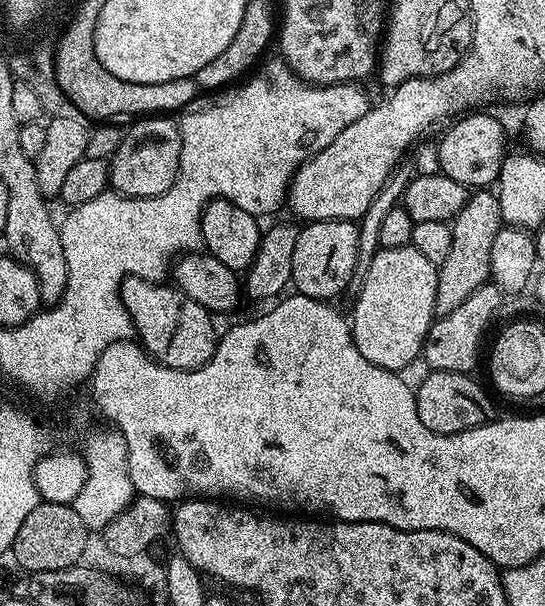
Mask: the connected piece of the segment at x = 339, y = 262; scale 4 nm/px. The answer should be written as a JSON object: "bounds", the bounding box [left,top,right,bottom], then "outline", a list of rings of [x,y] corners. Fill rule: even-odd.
{"bounds":[291,221,359,301],"outline":[[[312,221],[299,231],[297,247],[293,247],[291,285],[296,294],[316,297],[319,301],[335,299],[346,290],[357,263],[359,227],[355,221]]]}

